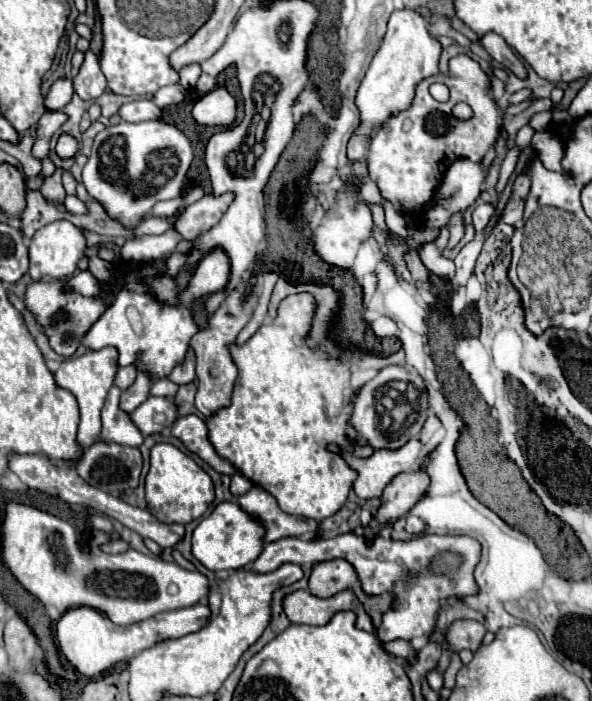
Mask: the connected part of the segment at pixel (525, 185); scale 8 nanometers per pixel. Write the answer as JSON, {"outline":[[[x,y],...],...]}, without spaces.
{"outline":[[[519,174],[517,180],[515,180],[515,184],[513,184],[513,198],[515,200],[523,200],[527,196],[527,192],[529,192],[529,178],[523,176],[523,174]]]}

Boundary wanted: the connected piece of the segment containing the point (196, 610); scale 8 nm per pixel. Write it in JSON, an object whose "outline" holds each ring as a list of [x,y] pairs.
{"outline":[[[195,604],[189,608],[173,610],[173,612],[161,612],[149,620],[143,620],[139,624],[131,626],[117,626],[113,624],[105,614],[97,612],[95,608],[73,608],[61,616],[61,620],[55,626],[55,638],[61,654],[69,660],[69,664],[83,676],[97,676],[99,672],[105,672],[107,668],[113,668],[119,662],[125,662],[133,658],[137,652],[151,648],[153,644],[185,636],[189,632],[201,630],[209,620],[209,606],[207,604]]]}

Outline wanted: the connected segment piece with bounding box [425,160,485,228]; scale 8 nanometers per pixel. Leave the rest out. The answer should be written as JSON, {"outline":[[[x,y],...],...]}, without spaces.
{"outline":[[[457,160],[449,166],[439,188],[439,202],[425,216],[429,228],[443,228],[453,212],[469,208],[483,190],[485,164],[471,160]]]}

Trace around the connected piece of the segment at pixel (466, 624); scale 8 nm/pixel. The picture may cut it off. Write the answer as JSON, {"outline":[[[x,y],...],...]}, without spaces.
{"outline":[[[457,620],[449,626],[449,644],[455,652],[463,650],[463,648],[469,648],[471,652],[475,652],[481,642],[483,642],[483,636],[487,634],[485,626],[481,622],[473,622],[473,620]]]}

